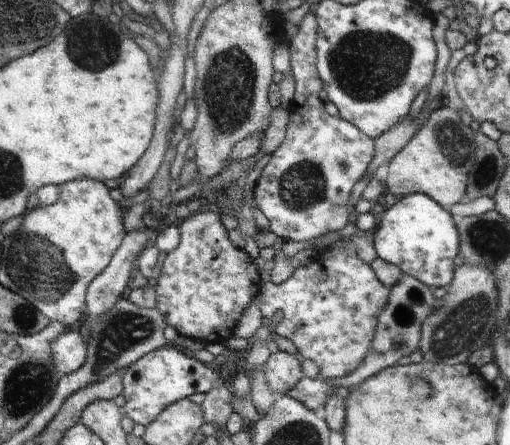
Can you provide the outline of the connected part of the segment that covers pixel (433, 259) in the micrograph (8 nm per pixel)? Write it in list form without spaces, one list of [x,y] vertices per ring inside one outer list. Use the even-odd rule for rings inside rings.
[[[423,193],[404,196],[386,208],[374,230],[377,256],[440,293],[452,282],[455,258],[462,246],[455,222],[446,209]]]

